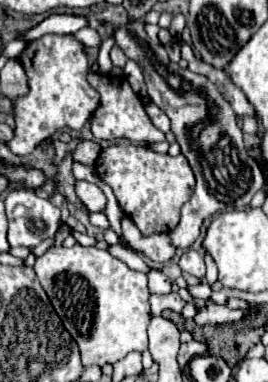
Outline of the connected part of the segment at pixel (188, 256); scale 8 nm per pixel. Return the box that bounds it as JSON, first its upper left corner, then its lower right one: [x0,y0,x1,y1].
[180,249,206,279]

